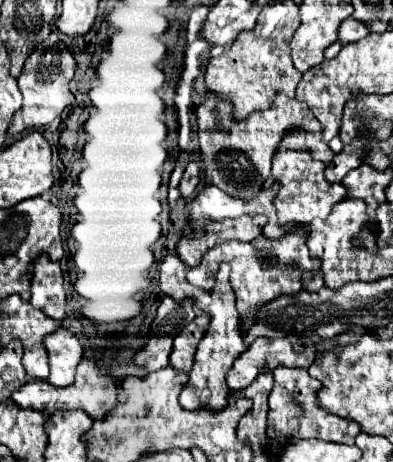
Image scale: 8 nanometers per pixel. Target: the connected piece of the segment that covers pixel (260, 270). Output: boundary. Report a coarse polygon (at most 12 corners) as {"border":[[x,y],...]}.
{"border":[[306,226],[268,240],[226,242],[188,270],[212,288],[220,262],[246,328],[260,304],[302,290],[300,272],[320,268]]}

